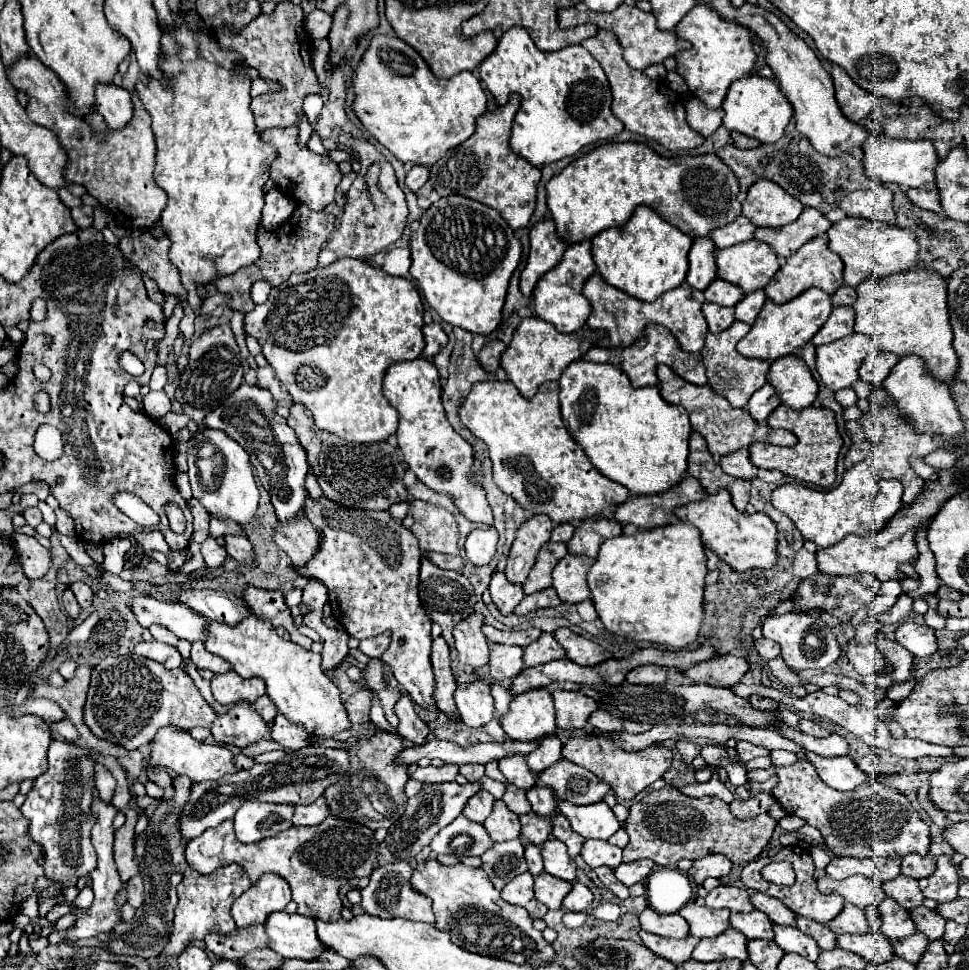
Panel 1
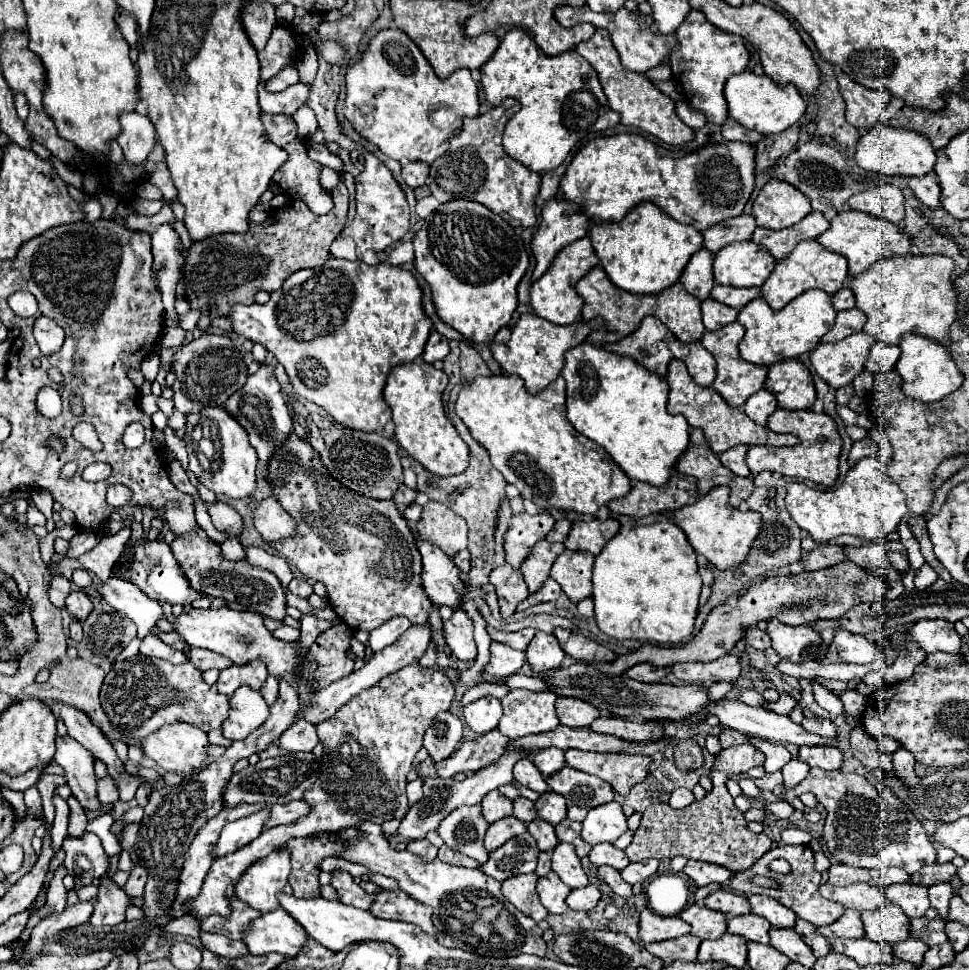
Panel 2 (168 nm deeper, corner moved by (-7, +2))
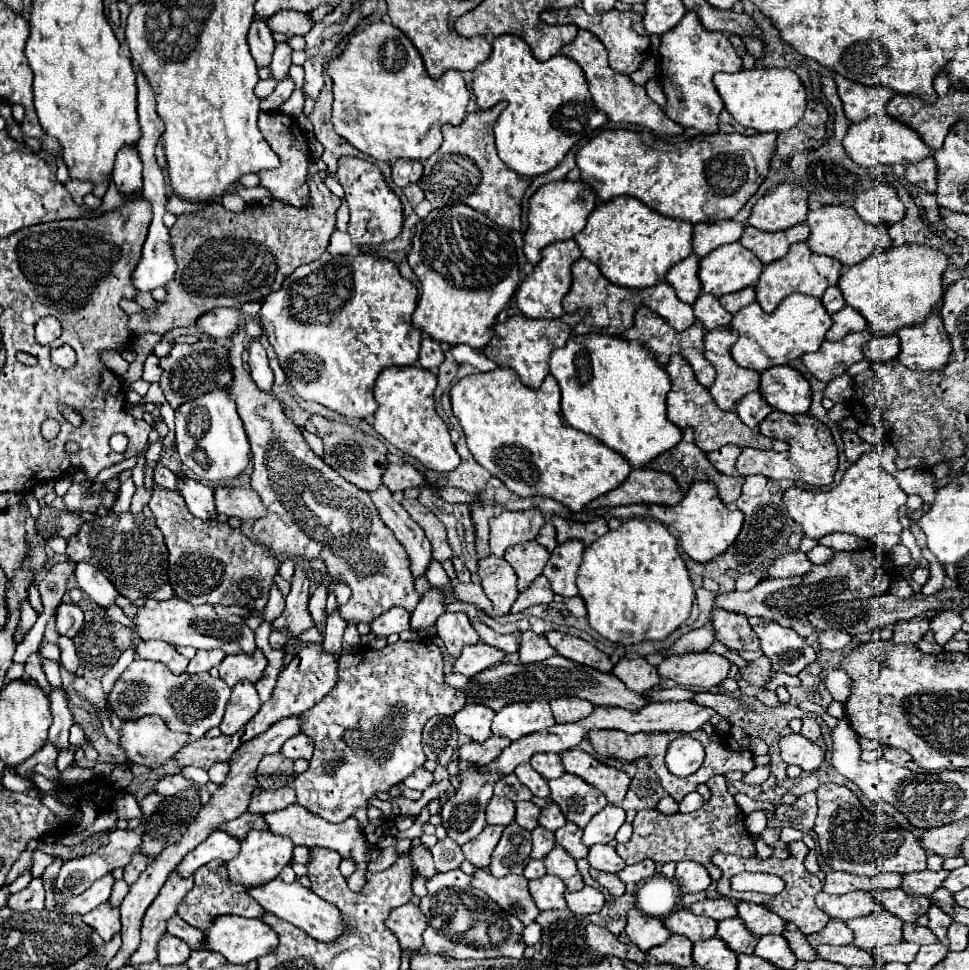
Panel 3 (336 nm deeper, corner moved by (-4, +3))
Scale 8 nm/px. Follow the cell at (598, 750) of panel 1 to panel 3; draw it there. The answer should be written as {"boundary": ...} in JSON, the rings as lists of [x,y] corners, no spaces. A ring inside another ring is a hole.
{"boundary":[[[578,748],[562,752],[560,758],[562,758],[566,772],[576,774],[584,782],[600,790],[606,796],[608,804],[620,804],[624,800],[628,786],[630,786],[630,778],[622,770],[606,766],[594,760],[588,752],[578,750]]]}

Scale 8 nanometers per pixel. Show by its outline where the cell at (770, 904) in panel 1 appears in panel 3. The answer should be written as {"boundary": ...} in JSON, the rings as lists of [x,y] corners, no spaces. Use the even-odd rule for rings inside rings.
{"boundary":[[[740,902],[738,916],[756,938],[762,938],[766,934],[782,934],[784,932],[784,922],[778,920],[778,916],[774,916],[774,912],[762,908],[758,904]]]}

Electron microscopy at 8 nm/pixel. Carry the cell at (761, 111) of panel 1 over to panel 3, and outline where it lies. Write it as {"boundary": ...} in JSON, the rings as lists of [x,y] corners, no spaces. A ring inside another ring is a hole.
{"boundary":[[[752,68],[734,74],[720,72],[714,76],[714,86],[734,120],[756,132],[784,132],[792,128],[806,110],[806,88],[798,74],[786,68]]]}

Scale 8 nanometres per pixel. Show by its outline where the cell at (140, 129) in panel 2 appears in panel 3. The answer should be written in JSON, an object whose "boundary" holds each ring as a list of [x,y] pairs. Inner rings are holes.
{"boundary":[[[122,148],[118,152],[112,182],[122,196],[142,194],[142,162],[136,154],[136,148]]]}

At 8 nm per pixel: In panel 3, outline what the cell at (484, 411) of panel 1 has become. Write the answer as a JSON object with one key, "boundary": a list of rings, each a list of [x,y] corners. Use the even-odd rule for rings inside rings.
{"boundary":[[[496,368],[458,380],[450,390],[450,398],[454,416],[466,434],[468,448],[476,462],[482,464],[492,476],[500,478],[508,490],[522,498],[538,494],[568,506],[572,512],[580,512],[594,498],[610,492],[612,488],[618,488],[618,484],[622,484],[622,480],[626,480],[630,474],[630,464],[622,454],[614,452],[598,438],[566,424],[560,414],[560,388],[556,378],[550,374],[544,378],[538,390],[532,390],[520,382],[514,370]]]}

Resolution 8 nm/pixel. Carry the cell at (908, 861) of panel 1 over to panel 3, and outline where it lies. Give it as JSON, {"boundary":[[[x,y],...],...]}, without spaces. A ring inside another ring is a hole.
{"boundary":[[[922,870],[922,872],[912,872],[912,874],[904,874],[902,880],[902,890],[912,894],[912,896],[930,896],[936,888],[942,886],[942,882],[946,880],[950,872],[948,870]]]}

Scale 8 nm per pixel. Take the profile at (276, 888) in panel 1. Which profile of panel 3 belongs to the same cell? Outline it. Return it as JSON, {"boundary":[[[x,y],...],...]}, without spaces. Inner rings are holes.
{"boundary":[[[250,830],[242,840],[238,856],[228,862],[230,880],[246,888],[274,880],[292,860],[292,848],[294,844],[286,836]]]}

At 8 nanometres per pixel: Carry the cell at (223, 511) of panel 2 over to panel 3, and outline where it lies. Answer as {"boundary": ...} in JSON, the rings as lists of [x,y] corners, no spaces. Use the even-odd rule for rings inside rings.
{"boundary":[[[184,476],[184,478],[178,478],[176,480],[176,488],[178,492],[182,494],[188,510],[200,518],[200,520],[208,520],[210,516],[214,516],[214,492],[210,486],[190,478],[190,476]]]}

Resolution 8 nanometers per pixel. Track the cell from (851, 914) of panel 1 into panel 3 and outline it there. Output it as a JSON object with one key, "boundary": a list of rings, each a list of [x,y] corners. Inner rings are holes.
{"boundary":[[[830,920],[824,930],[820,930],[814,936],[808,936],[810,946],[818,946],[818,944],[846,946],[846,944],[852,944],[852,940],[854,940],[854,934],[844,926],[842,920]]]}

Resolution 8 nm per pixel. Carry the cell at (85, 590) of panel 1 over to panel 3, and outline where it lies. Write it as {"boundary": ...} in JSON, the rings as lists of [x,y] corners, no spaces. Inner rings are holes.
{"boundary":[[[60,604],[56,610],[56,632],[60,636],[74,638],[84,622],[84,614],[76,604]]]}

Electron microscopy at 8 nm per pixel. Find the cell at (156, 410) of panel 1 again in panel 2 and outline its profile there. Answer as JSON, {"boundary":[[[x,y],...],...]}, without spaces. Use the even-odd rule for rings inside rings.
{"boundary":[[[141,395],[139,405],[141,405],[141,409],[143,409],[147,415],[153,415],[155,411],[159,411],[157,401],[159,401],[159,397],[155,397],[155,395]]]}

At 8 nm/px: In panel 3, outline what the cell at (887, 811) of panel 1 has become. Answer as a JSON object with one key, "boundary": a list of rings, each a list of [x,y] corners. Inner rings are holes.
{"boundary":[[[824,784],[818,788],[818,816],[814,832],[818,836],[824,862],[834,872],[848,872],[856,876],[874,876],[878,872],[898,870],[926,870],[926,850],[920,848],[920,840],[900,828],[894,818],[884,812],[872,812],[864,808],[860,800],[846,788],[836,784]]]}

